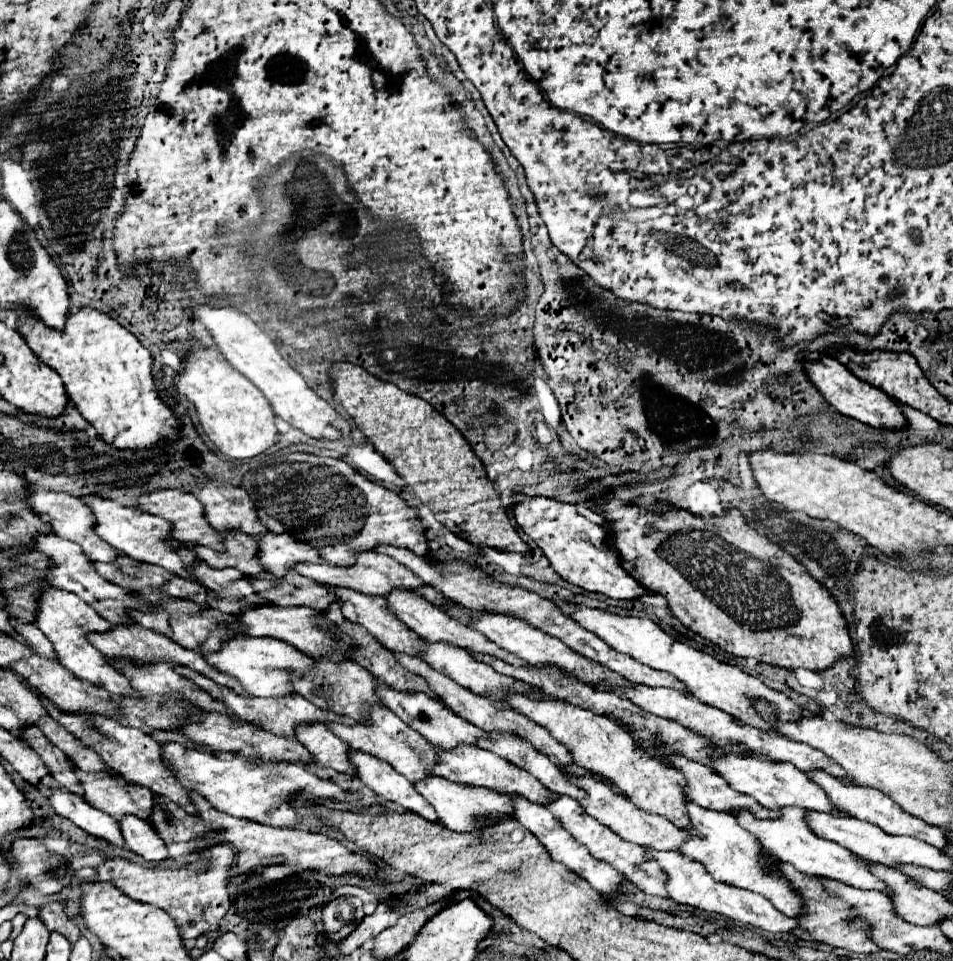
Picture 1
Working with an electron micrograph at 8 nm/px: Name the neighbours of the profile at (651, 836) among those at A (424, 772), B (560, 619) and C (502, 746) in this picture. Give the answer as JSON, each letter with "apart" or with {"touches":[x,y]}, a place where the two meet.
{"A":"apart","B":"apart","C":{"touches":[581,788]}}

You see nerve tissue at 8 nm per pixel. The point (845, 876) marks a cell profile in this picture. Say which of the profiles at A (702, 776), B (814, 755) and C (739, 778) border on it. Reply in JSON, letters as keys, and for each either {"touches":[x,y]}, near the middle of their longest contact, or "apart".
{"A":{"touches":[758,818]},"B":"apart","C":{"touches":[794,807]}}

